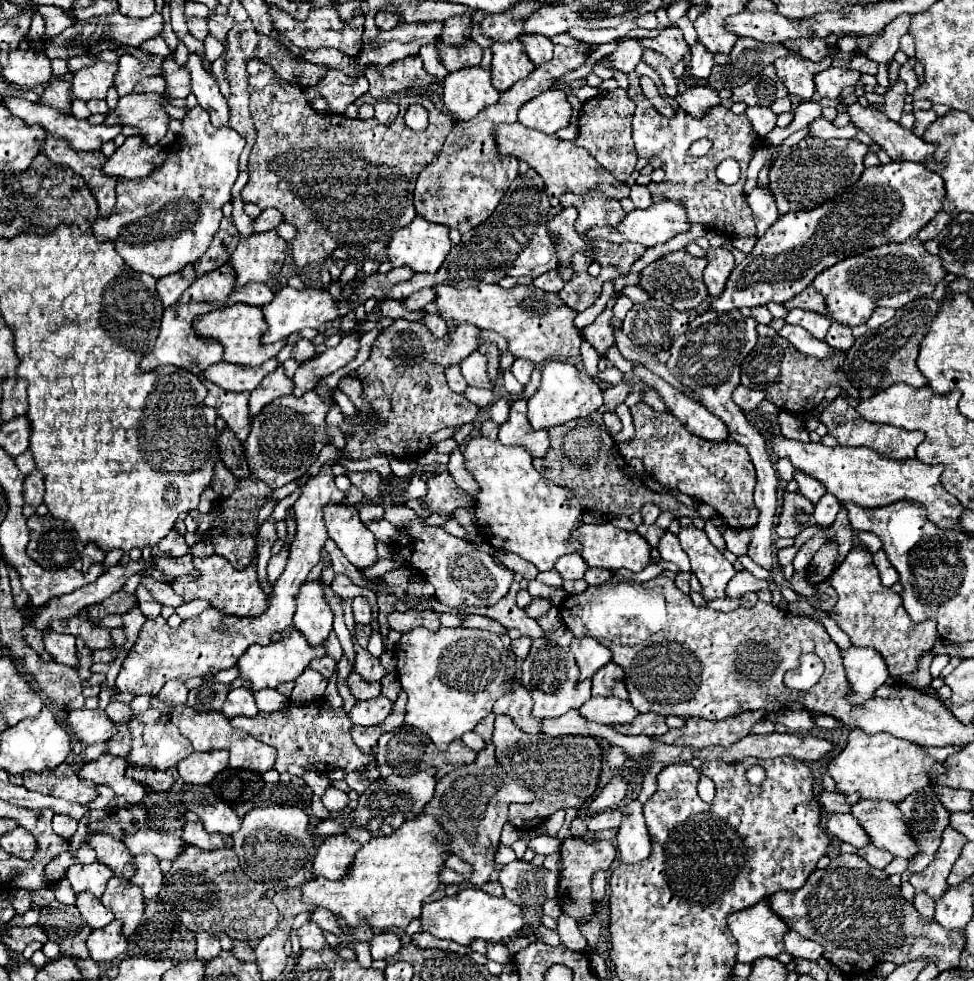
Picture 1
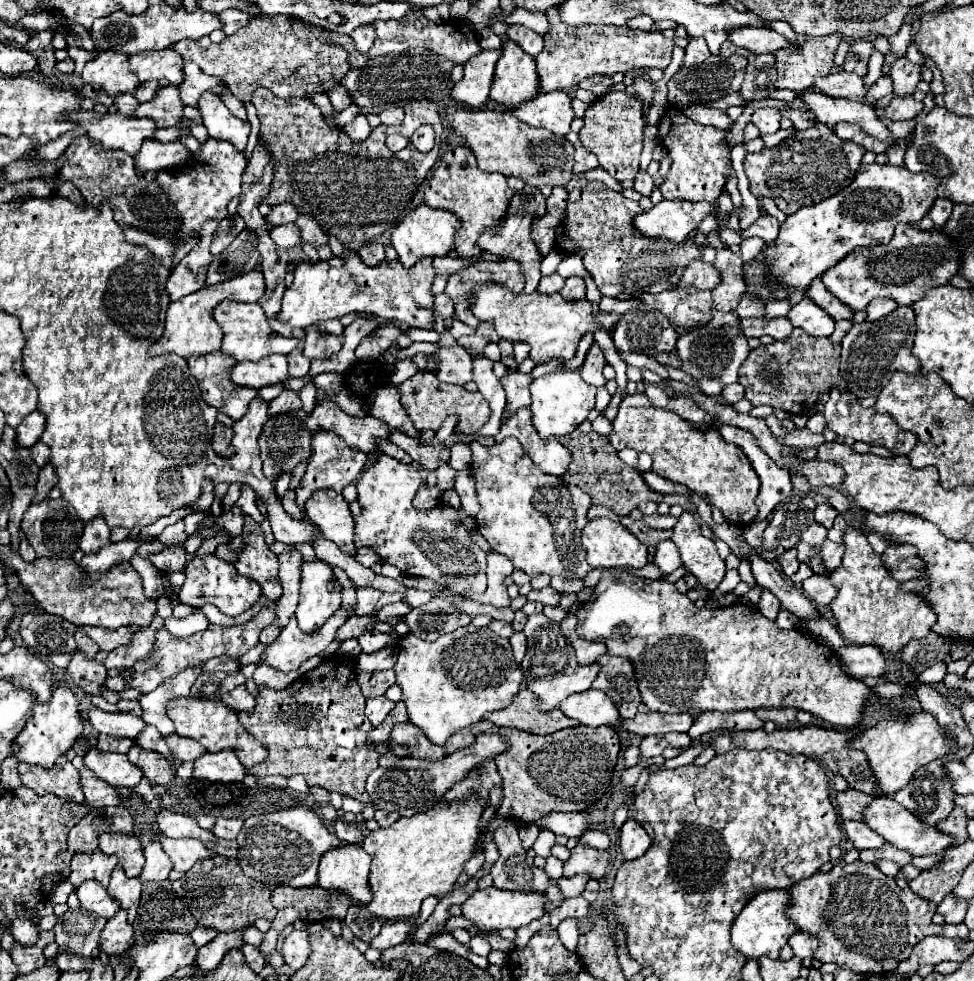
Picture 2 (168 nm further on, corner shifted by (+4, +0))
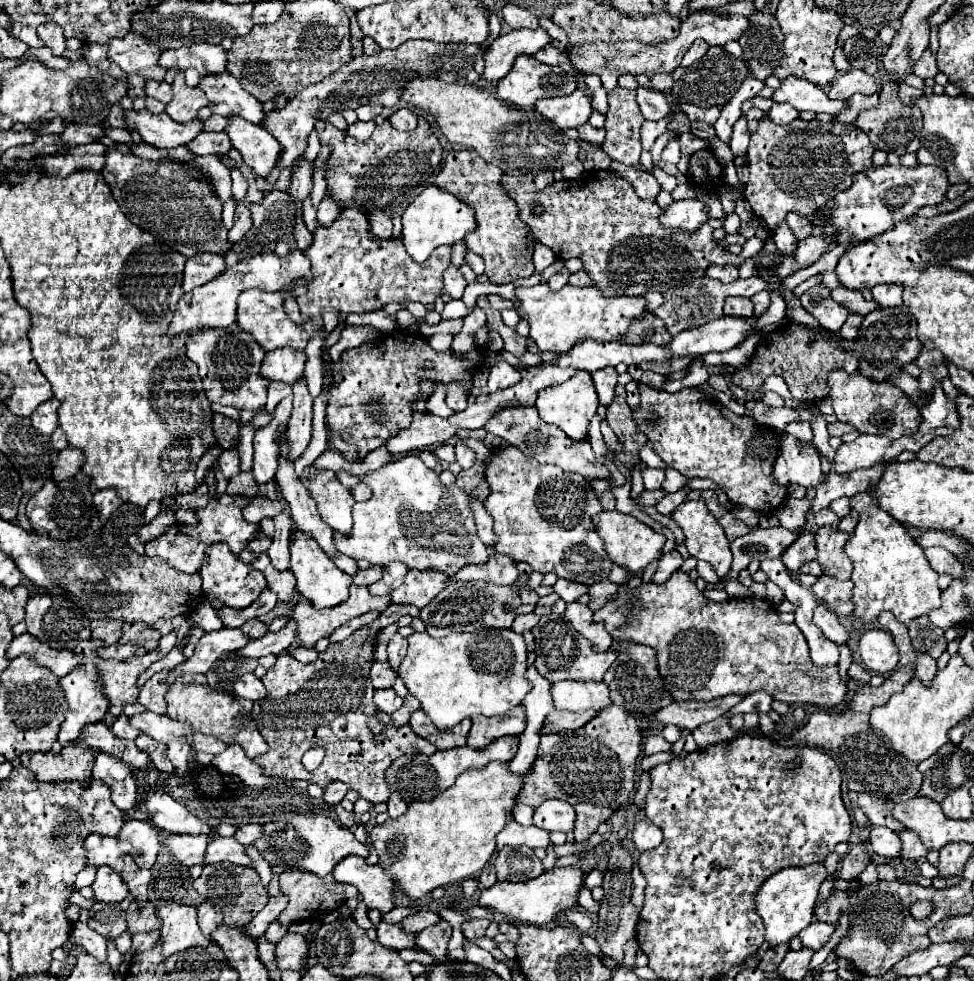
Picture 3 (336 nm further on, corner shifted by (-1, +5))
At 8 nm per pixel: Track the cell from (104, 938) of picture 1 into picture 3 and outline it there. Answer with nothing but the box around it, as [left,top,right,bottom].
[127,900,161,936]

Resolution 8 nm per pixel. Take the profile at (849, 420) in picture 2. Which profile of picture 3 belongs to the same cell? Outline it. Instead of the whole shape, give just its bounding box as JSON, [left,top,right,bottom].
[827,370,921,440]

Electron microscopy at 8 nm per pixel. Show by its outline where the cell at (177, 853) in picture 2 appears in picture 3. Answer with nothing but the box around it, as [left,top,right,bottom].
[205,836,251,866]

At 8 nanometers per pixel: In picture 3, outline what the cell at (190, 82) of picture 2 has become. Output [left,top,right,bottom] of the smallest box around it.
[199,72,263,124]

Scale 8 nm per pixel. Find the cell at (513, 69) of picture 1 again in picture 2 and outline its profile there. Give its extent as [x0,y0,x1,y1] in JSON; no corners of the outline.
[490,41,540,111]

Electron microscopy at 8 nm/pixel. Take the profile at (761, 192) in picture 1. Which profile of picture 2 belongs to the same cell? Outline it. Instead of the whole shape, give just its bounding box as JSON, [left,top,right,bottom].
[742,215,780,245]

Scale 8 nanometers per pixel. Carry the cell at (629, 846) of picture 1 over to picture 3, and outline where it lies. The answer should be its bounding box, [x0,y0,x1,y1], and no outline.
[633,820,663,852]

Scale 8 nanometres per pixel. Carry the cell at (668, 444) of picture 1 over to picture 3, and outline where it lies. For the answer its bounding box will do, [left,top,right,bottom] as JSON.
[633,384,787,514]

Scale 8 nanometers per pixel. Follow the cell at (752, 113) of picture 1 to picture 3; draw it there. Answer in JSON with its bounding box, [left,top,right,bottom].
[767,102,799,124]

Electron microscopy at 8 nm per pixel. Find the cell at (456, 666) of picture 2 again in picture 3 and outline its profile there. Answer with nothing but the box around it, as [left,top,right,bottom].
[397,628,529,730]

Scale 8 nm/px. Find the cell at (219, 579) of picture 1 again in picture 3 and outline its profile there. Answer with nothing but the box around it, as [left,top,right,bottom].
[199,544,267,608]

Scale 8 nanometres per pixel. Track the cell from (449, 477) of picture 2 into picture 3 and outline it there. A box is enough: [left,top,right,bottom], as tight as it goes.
[455,444,475,470]

